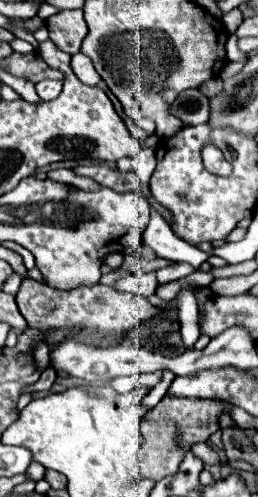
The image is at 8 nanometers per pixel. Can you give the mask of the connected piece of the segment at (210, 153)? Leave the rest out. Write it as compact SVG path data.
M212 143L204 145L204 149L202 149L202 161L204 161L204 167L206 167L210 173L228 175L228 173L232 171L232 167L230 167L228 161L224 159L222 151L220 151L216 145L212 145Z

